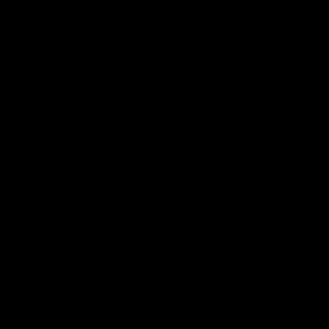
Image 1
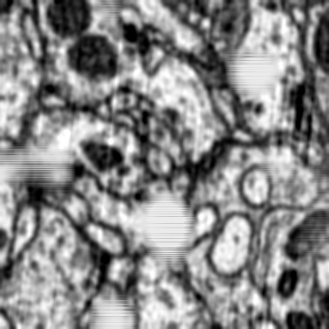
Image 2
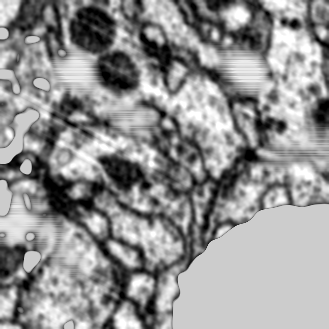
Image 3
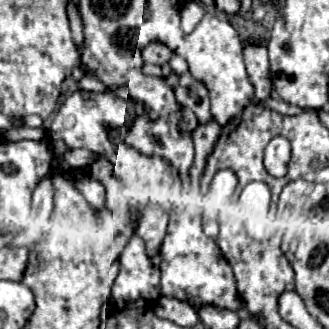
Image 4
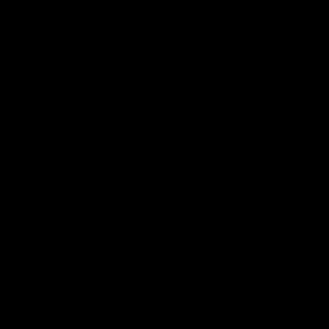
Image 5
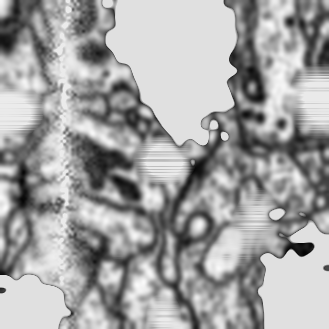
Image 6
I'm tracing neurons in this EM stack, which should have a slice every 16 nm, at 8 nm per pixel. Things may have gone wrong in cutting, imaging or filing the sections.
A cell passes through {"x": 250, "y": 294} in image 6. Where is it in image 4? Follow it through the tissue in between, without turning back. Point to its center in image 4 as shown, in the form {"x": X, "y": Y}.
{"x": 317, "y": 248}

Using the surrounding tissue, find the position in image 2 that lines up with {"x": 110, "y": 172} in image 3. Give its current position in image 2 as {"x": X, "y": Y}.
{"x": 89, "y": 156}

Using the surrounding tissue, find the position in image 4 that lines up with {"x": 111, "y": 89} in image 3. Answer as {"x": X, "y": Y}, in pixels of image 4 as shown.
{"x": 123, "y": 60}

